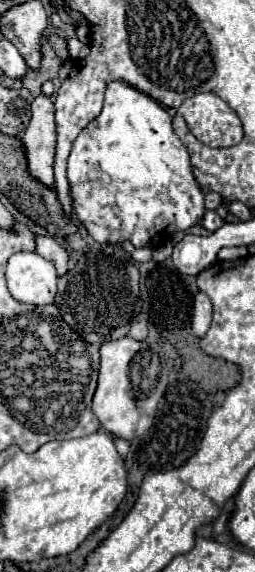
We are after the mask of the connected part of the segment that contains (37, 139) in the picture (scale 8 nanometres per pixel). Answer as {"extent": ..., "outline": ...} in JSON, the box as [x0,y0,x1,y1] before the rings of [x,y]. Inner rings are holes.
{"extent":[23,94,55,188],"outline":[[[39,94],[33,104],[33,118],[23,134],[25,156],[29,174],[41,184],[55,188],[53,180],[53,156],[55,156],[55,108],[53,102]]]}

